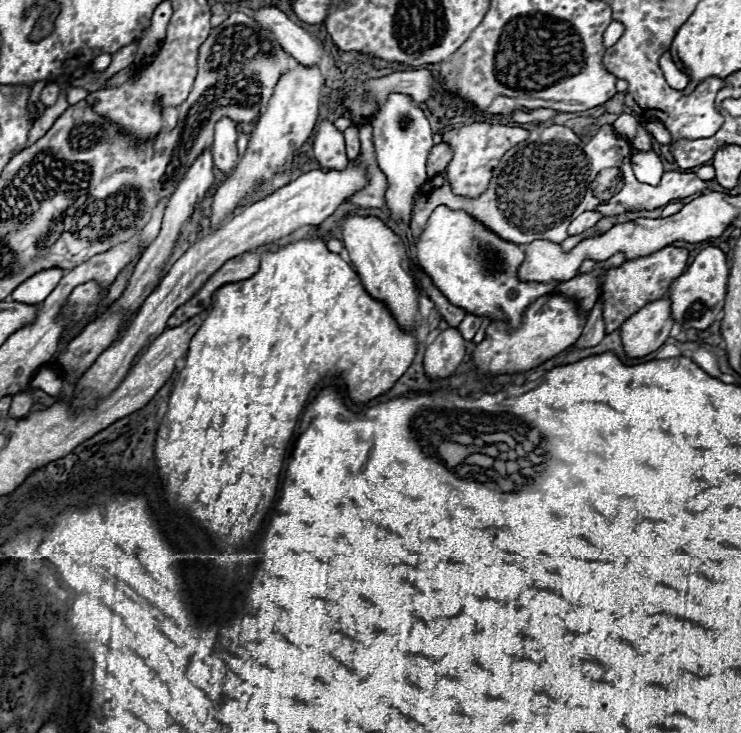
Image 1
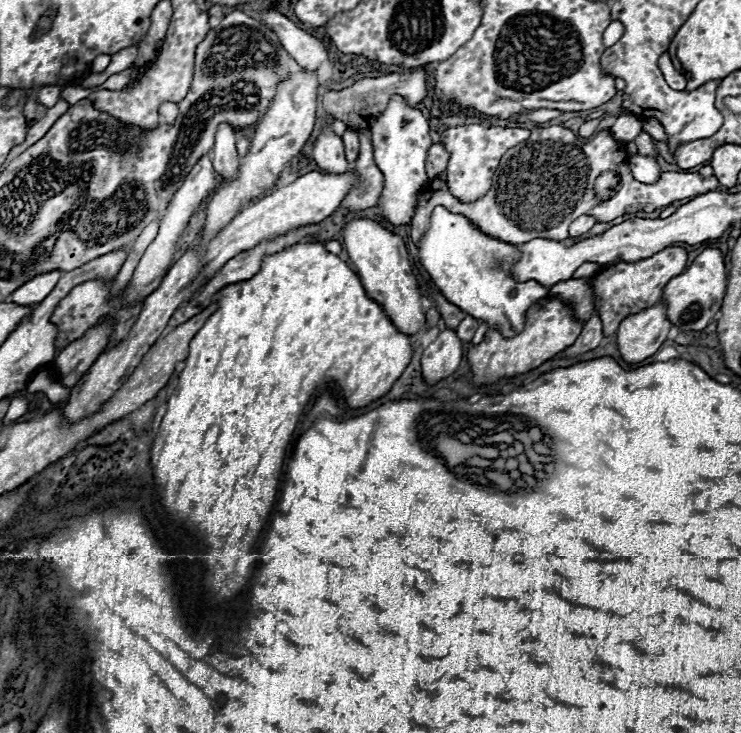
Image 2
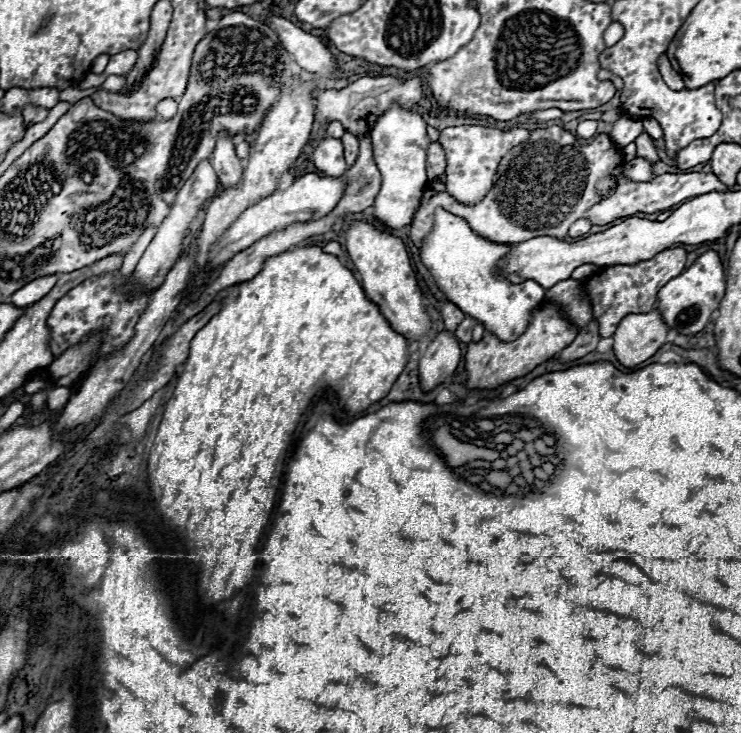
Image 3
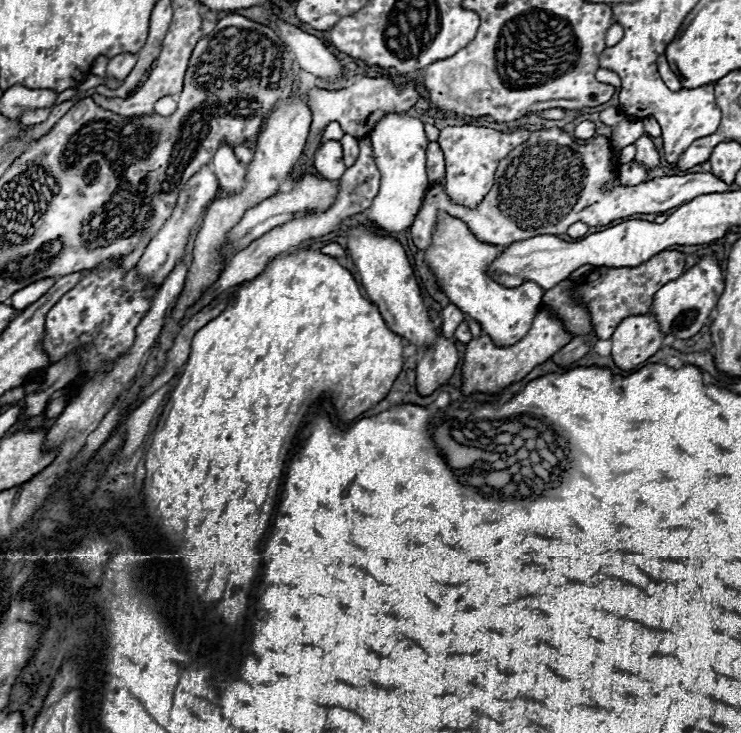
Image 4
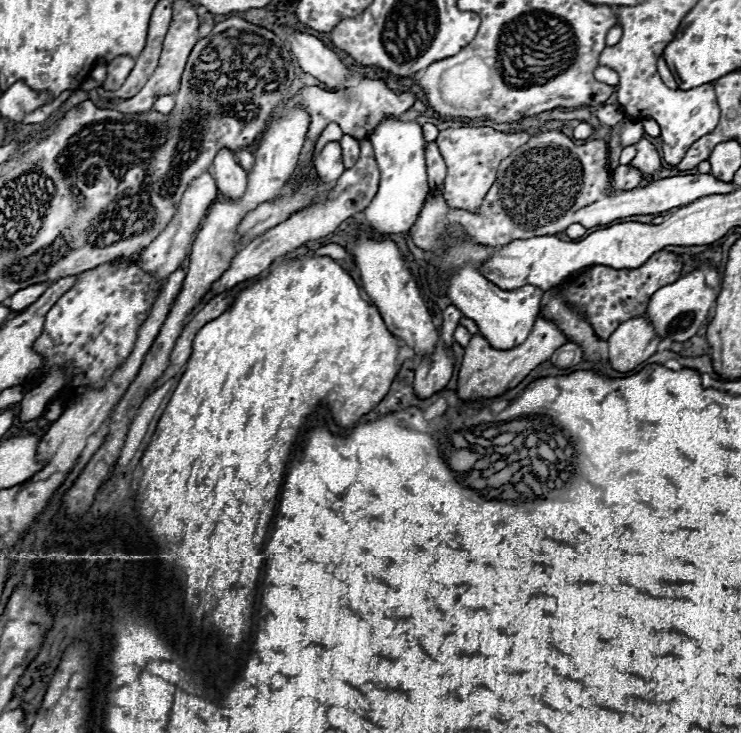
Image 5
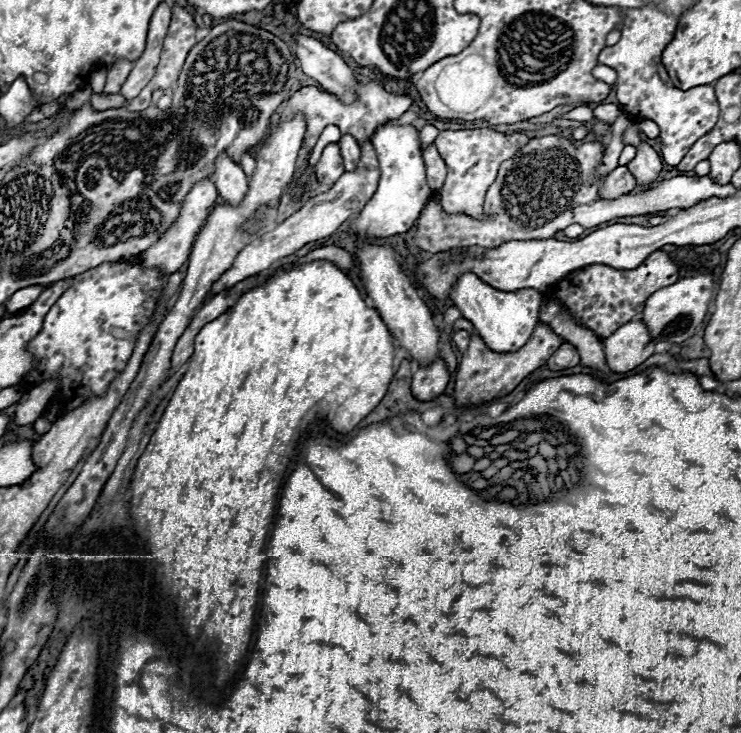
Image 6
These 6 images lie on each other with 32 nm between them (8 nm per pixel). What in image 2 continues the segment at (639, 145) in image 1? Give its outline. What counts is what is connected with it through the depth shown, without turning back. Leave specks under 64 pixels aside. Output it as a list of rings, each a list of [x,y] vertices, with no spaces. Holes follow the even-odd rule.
[[[642,130],[636,138],[634,138],[636,146],[638,146],[638,154],[648,154],[648,156],[656,156],[656,150],[654,150],[654,144],[652,144],[652,138]]]

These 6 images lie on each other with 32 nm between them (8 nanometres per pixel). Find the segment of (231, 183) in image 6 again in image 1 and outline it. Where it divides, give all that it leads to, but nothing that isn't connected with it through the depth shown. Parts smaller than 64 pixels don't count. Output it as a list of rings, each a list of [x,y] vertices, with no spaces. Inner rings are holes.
[[[224,116],[222,120],[216,122],[212,158],[214,158],[214,166],[220,168],[224,174],[230,174],[234,170],[234,164],[238,164],[236,136],[238,136],[238,128],[234,120]]]

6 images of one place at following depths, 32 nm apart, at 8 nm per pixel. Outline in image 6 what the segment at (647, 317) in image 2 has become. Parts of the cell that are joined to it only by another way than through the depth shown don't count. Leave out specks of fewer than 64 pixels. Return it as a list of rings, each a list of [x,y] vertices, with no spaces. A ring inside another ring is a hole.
[[[630,320],[606,338],[604,344],[608,366],[614,372],[628,372],[654,354],[656,340],[642,320]]]

